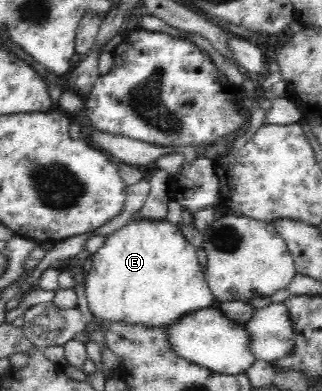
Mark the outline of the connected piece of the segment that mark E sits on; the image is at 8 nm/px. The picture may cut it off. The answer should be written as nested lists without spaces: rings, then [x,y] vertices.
[[[133,216],[123,227],[106,235],[105,242],[92,257],[92,269],[85,280],[85,293],[93,319],[99,322],[100,327],[106,321],[124,321],[165,329],[166,325],[181,321],[190,312],[198,311],[199,308],[212,308],[213,294],[197,262],[197,250],[187,242],[177,224]]]

